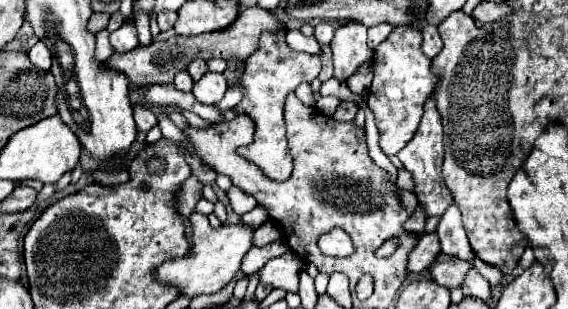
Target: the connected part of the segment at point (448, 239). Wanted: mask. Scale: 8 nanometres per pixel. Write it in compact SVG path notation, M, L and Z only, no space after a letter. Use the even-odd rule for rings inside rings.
M452 203L448 207L448 211L442 215L436 233L440 237L440 245L442 245L442 251L446 255L454 255L454 257L464 259L464 261L474 261L476 255L468 243L468 237L466 237L456 203Z

